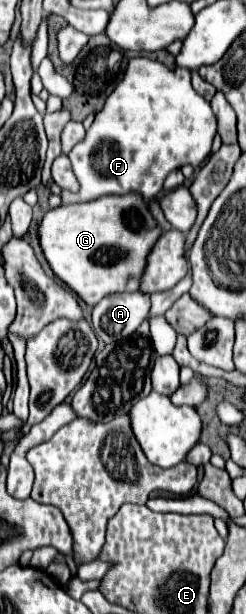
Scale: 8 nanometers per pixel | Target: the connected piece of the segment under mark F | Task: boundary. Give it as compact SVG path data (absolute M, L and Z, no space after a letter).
M131 58L123 82L119 82L119 86L109 94L103 110L97 112L85 138L79 144L75 144L75 150L69 152L73 174L77 176L81 188L77 194L61 190L61 202L63 204L89 202L107 194L129 194L129 192L137 192L145 202L149 202L161 192L163 180L169 172L185 164L193 164L197 168L207 160L215 132L217 122L215 116L211 114L211 106L203 96L199 96L193 90L189 70L183 68L169 70L165 64L149 58Z

